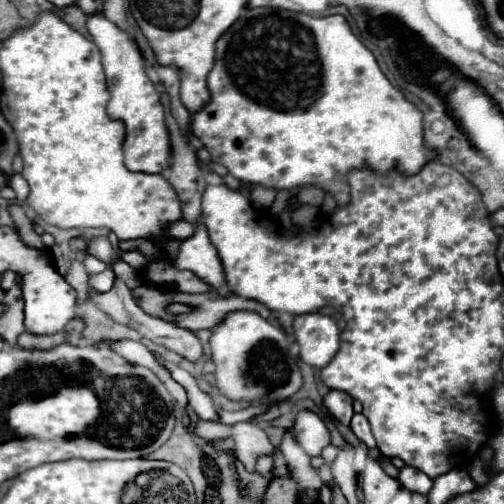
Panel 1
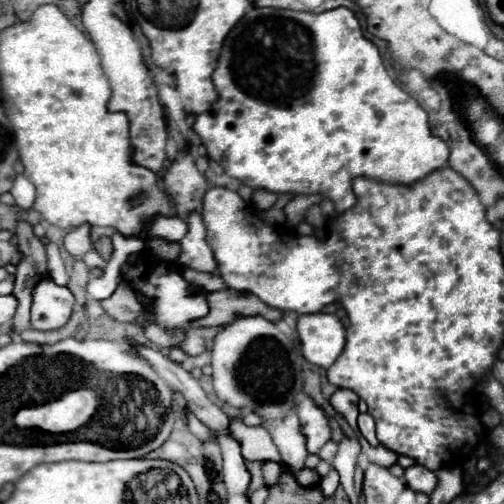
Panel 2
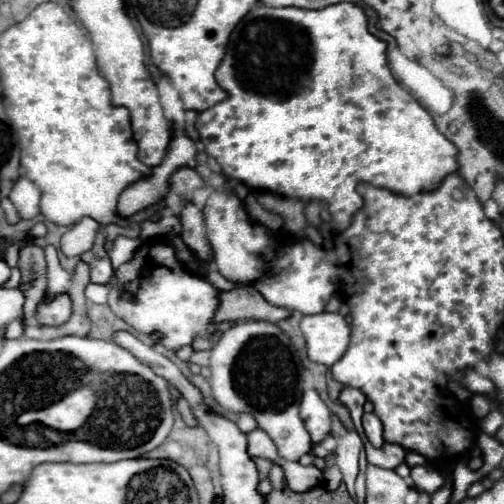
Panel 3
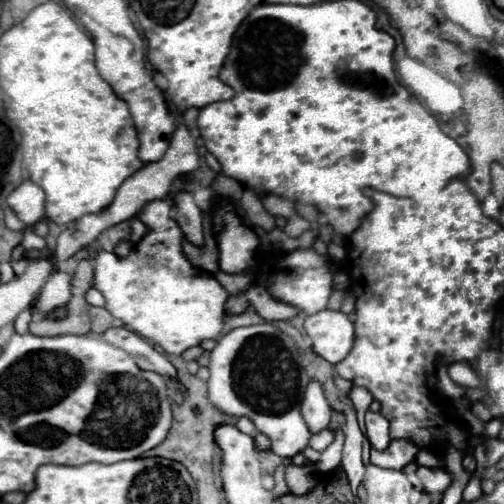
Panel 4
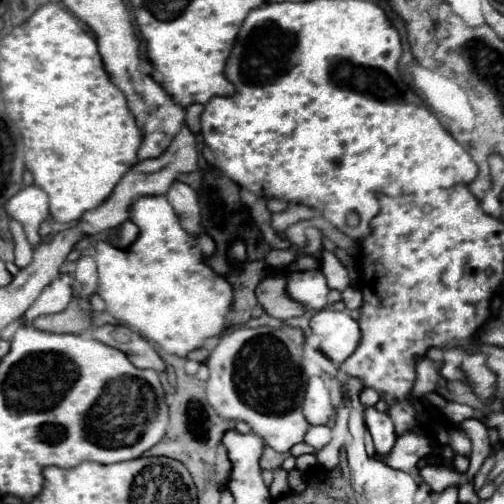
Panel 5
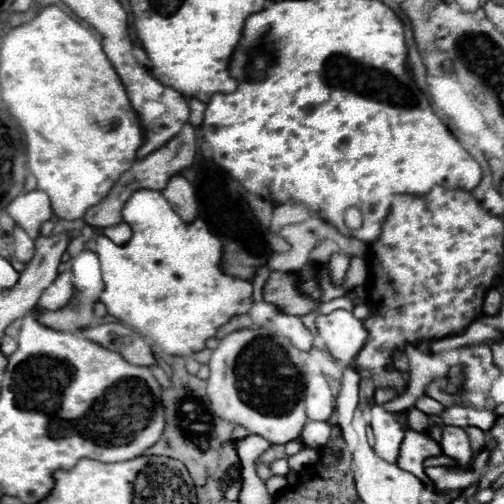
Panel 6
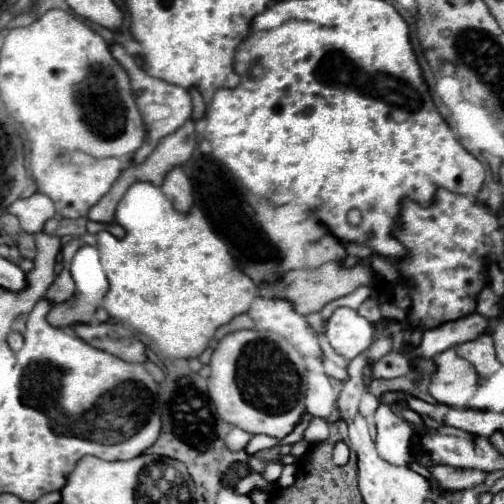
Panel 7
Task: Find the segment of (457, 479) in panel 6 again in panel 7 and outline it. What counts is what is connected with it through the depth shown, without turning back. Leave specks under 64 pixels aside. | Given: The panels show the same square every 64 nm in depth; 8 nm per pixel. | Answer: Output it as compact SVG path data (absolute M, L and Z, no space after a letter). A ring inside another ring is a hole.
M430 466L428 470L446 492L472 488L472 486L480 484L484 480L484 476L486 476L480 470L470 470L470 468L460 470L460 468L452 468L452 466Z

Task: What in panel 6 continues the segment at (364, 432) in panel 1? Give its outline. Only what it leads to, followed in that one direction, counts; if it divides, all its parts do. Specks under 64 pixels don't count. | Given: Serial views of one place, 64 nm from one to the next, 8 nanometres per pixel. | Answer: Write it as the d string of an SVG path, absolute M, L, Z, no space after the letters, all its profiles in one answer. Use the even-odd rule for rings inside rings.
M378 404L372 406L372 422L370 422L370 426L372 426L374 436L376 436L374 452L386 462L396 462L398 448L400 448L400 442L404 438L406 426L402 426L392 412L386 412Z

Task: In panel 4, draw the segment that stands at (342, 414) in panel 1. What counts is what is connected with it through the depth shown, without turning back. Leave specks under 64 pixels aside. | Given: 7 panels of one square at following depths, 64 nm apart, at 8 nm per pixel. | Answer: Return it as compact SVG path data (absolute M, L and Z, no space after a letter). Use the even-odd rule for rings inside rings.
M354 386L348 396L350 396L352 404L354 404L354 410L356 410L356 416L358 416L358 424L364 430L364 414L366 414L370 402L372 402L372 394L366 388L356 388Z

